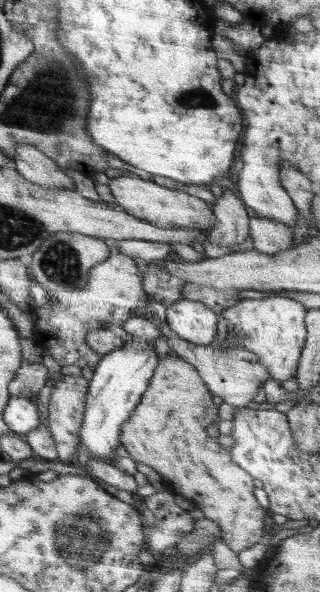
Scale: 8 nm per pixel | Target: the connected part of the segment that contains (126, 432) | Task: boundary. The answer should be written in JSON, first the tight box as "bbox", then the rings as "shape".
{"bbox":[120,354,269,554],"shape":[[[168,354],[159,360],[138,407],[131,419],[122,425],[120,442],[132,460],[146,464],[160,474],[163,486],[171,488],[173,494],[191,498],[203,516],[218,523],[223,534],[220,539],[238,554],[259,543],[268,532],[263,518],[269,511],[261,507],[254,496],[253,476],[231,459],[228,448],[206,433],[206,428],[219,418],[219,406],[214,404],[212,397],[193,364],[176,354]]]}

